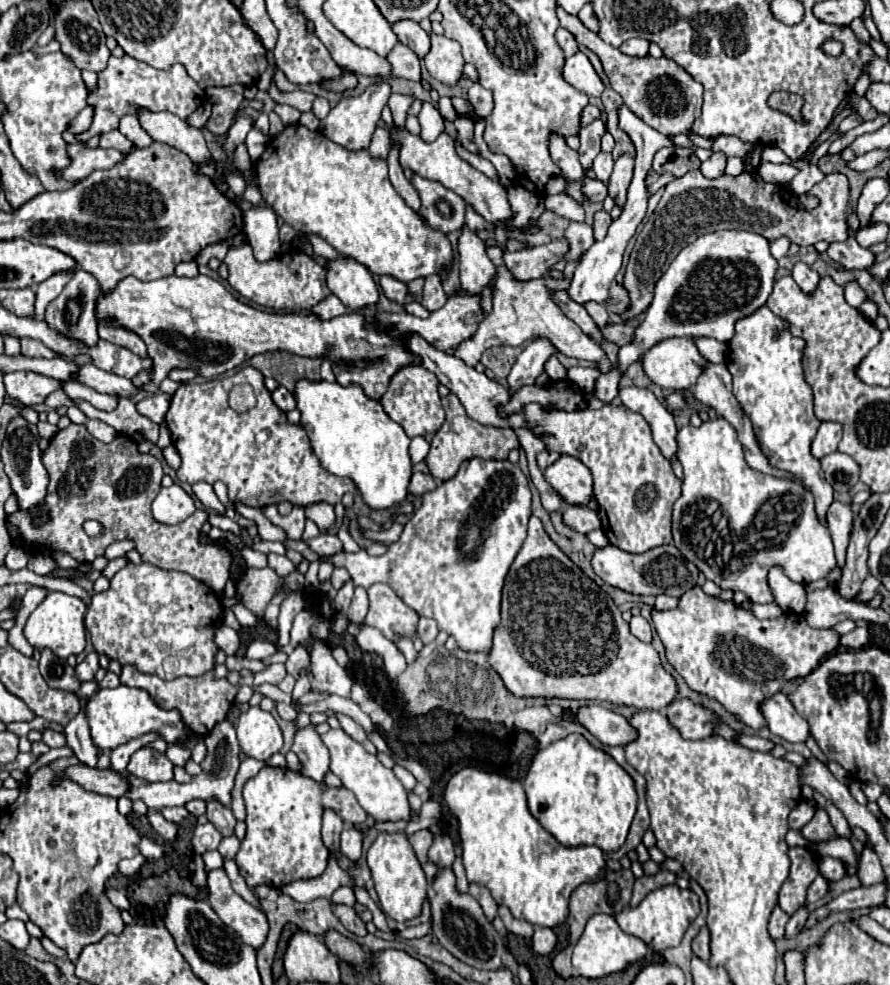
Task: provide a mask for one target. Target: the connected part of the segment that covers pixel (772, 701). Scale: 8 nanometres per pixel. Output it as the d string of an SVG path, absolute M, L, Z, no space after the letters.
M778 693L764 701L762 713L768 721L768 729L774 735L790 743L804 743L810 737L808 721L802 715L798 715L794 705L788 701L786 693Z

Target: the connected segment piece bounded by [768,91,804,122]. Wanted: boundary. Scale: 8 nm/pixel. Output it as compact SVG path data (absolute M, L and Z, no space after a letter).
M785 91L775 92L768 99L768 105L773 109L780 109L786 111L794 120L803 122L799 113L799 108L802 107L804 100L796 94Z

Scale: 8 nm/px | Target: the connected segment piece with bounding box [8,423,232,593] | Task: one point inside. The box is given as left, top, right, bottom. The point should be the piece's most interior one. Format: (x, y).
(113, 483)

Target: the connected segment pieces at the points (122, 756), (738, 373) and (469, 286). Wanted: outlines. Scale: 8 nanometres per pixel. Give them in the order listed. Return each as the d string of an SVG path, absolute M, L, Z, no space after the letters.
M148 733L148 735L144 735L144 737L138 737L138 739L128 741L126 745L116 747L116 749L110 753L110 769L116 769L116 771L126 769L132 753L136 753L140 747L144 747L146 743L150 743L150 741L154 741L154 739L158 739L158 735L156 735L156 733Z
M760 307L756 313L736 323L736 335L728 343L726 365L734 381L734 397L752 421L754 437L762 447L762 453L768 457L770 465L792 473L812 491L816 497L818 519L824 527L828 527L826 513L834 501L834 489L824 479L820 461L810 453L810 443L820 427L820 421L814 415L812 389L802 371L804 345L804 339L790 333L786 319L774 315L768 307Z
M468 227L462 229L458 241L458 269L460 287L468 295L478 295L484 315L492 309L492 285L494 285L494 265L486 255L486 243Z

